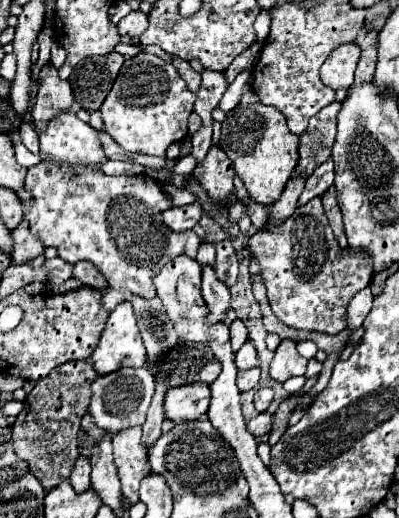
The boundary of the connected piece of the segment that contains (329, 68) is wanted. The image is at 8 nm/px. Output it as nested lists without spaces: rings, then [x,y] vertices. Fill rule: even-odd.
[[[353,42],[337,46],[321,66],[321,80],[333,90],[349,88],[353,84],[359,54],[361,50]]]

